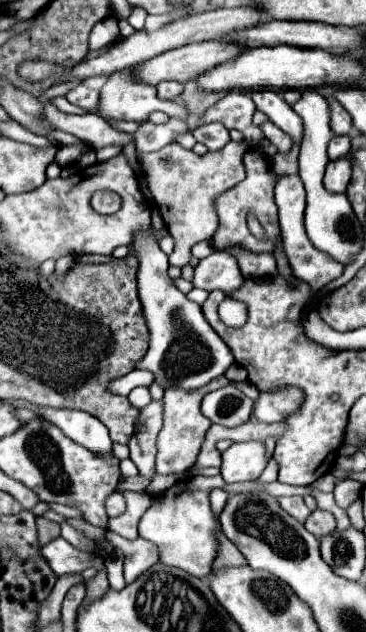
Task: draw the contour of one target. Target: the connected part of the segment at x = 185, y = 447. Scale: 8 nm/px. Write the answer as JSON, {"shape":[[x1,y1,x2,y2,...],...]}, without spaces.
{"shape":[[225,376,213,378,209,384,197,388,197,390,179,390,179,388,167,388,163,402,165,402,165,412,163,412,163,428,157,438,157,474,185,474,193,464,199,454,201,442,205,438,205,432,209,430,211,422,201,414,201,400,207,392,217,390,227,386,229,380]]}

